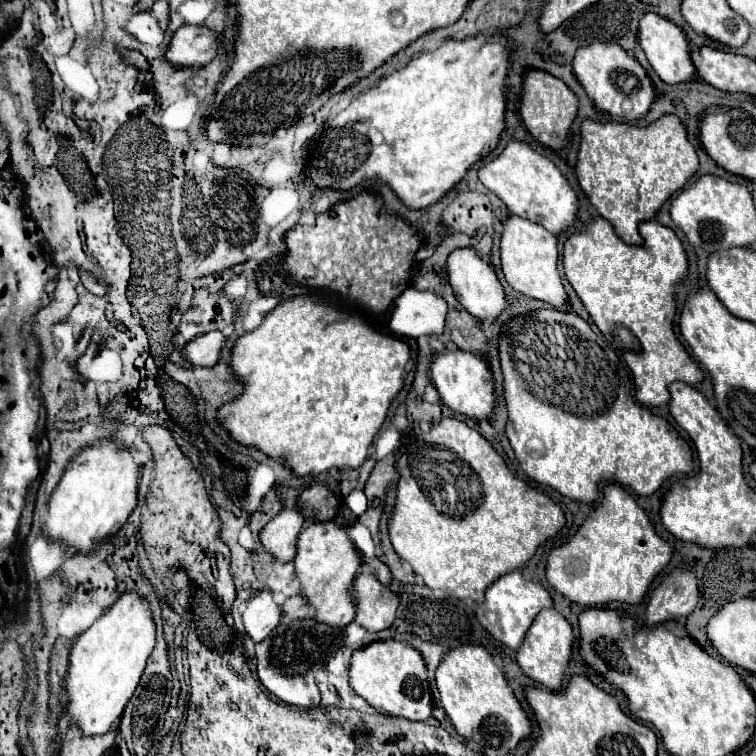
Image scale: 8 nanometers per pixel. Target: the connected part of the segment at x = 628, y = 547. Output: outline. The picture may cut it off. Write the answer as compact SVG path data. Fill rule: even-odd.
M606 485L602 505L584 521L576 537L572 537L564 547L556 547L550 551L546 577L558 593L582 607L604 607L608 603L636 605L642 601L650 583L670 563L670 559L672 547L654 531L646 511L620 485Z

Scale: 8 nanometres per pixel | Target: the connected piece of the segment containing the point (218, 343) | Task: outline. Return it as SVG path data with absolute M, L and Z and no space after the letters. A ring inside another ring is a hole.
M210 331L210 333L198 335L196 339L186 343L184 359L196 367L212 367L220 359L224 341L226 341L226 337L222 331Z

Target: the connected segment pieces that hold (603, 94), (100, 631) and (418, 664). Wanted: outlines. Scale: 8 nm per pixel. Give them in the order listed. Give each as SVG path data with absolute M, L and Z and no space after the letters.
M592 43L588 47L580 47L574 57L574 73L600 111L610 113L612 117L622 117L624 121L642 119L656 99L654 85L646 75L644 67L620 45Z
M136 591L122 593L122 597L76 639L70 651L70 669L66 673L66 689L70 695L66 709L72 721L84 729L84 735L102 735L118 723L126 703L134 695L154 645L154 615L148 601Z
M396 639L374 641L352 655L350 687L374 709L412 721L426 721L432 715L432 693L422 655Z

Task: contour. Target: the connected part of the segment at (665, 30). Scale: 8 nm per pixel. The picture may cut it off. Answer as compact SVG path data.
M644 15L644 19L640 21L640 45L650 61L650 65L654 67L654 71L658 73L658 77L664 83L684 83L690 81L696 75L696 67L692 65L690 59L690 51L688 51L688 39L684 35L684 31L680 27L676 27L672 21L660 17L660 15Z

